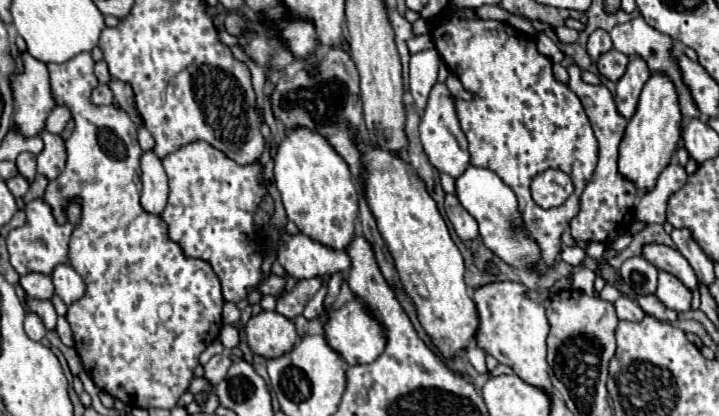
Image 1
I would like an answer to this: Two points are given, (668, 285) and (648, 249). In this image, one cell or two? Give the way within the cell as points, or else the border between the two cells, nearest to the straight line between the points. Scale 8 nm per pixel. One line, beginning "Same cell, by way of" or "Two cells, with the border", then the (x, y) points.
Two cells, with the border (659, 270), (671, 273), (671, 275), (677, 277), (679, 281), (682, 281), (685, 287), (688, 287), (690, 290), (692, 290)

